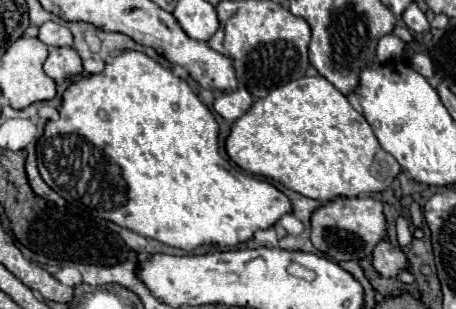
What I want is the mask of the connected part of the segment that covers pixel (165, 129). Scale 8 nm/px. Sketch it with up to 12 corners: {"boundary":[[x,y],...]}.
{"boundary":[[122,52],[36,144],[66,202],[166,246],[292,212],[184,80]]}

